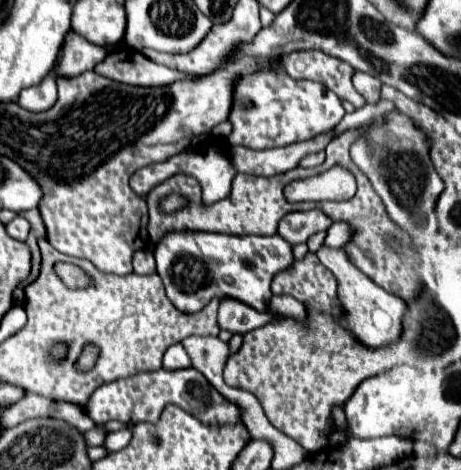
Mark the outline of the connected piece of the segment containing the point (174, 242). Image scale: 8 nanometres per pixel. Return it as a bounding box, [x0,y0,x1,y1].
[155,233,293,313]

